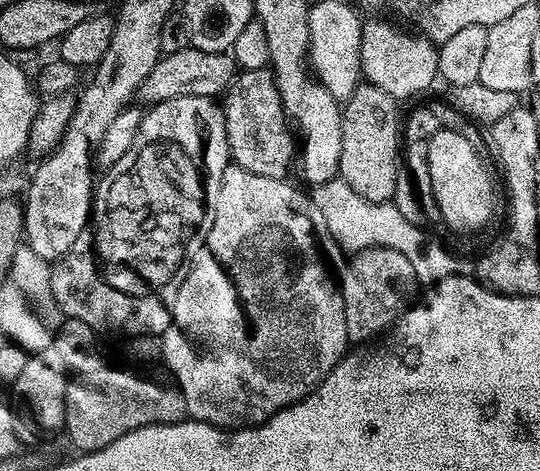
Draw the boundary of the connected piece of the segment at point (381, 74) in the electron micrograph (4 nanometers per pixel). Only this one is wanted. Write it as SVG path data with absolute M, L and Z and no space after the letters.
M372 17L367 20L362 29L362 49L360 50L360 69L363 78L372 83L378 89L390 93L393 99L403 101L411 95L420 95L432 82L437 82L440 70L438 69L438 57L440 56L437 44L431 43L419 33L409 33L407 30L399 31L388 23L383 23L383 18Z

